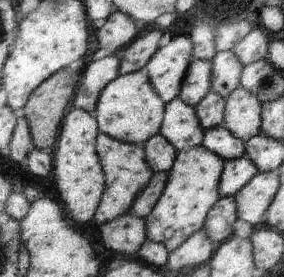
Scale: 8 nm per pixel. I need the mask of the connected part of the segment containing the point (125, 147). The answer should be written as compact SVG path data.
M101 133L97 142L97 154L100 156L106 176L105 195L101 200L100 208L97 208L95 218L93 218L96 225L100 226L123 216L123 214L130 213L141 192L148 188L154 172L149 167L145 150L140 144L127 144Z

